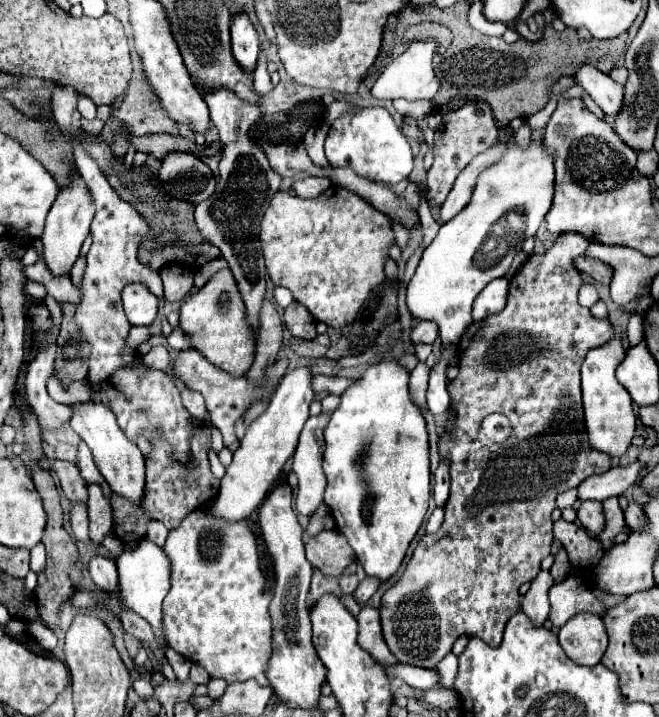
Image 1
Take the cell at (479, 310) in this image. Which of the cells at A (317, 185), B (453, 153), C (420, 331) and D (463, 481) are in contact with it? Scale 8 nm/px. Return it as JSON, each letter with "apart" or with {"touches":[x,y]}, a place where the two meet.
{"A":"apart","B":"apart","C":"apart","D":{"touches":[500,310]}}

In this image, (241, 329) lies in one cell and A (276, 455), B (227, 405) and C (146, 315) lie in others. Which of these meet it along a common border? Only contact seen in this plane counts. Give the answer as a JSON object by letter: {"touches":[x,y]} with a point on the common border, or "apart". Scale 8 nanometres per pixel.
{"A":"apart","B":{"touches":[216,366]},"C":"apart"}

